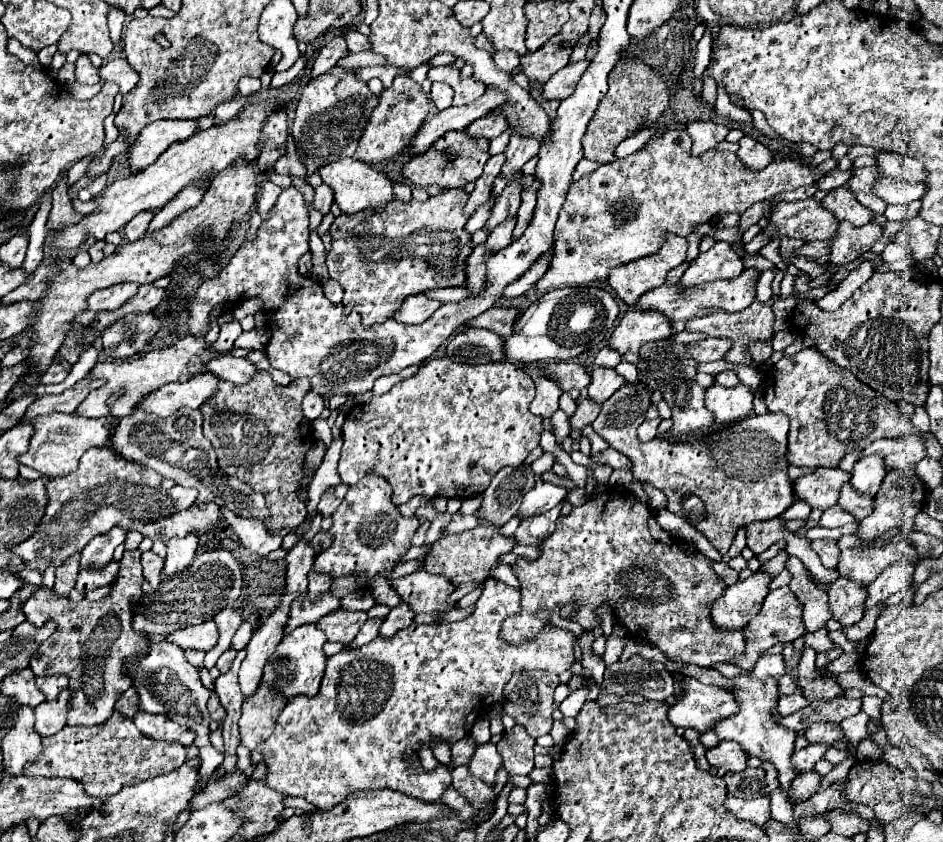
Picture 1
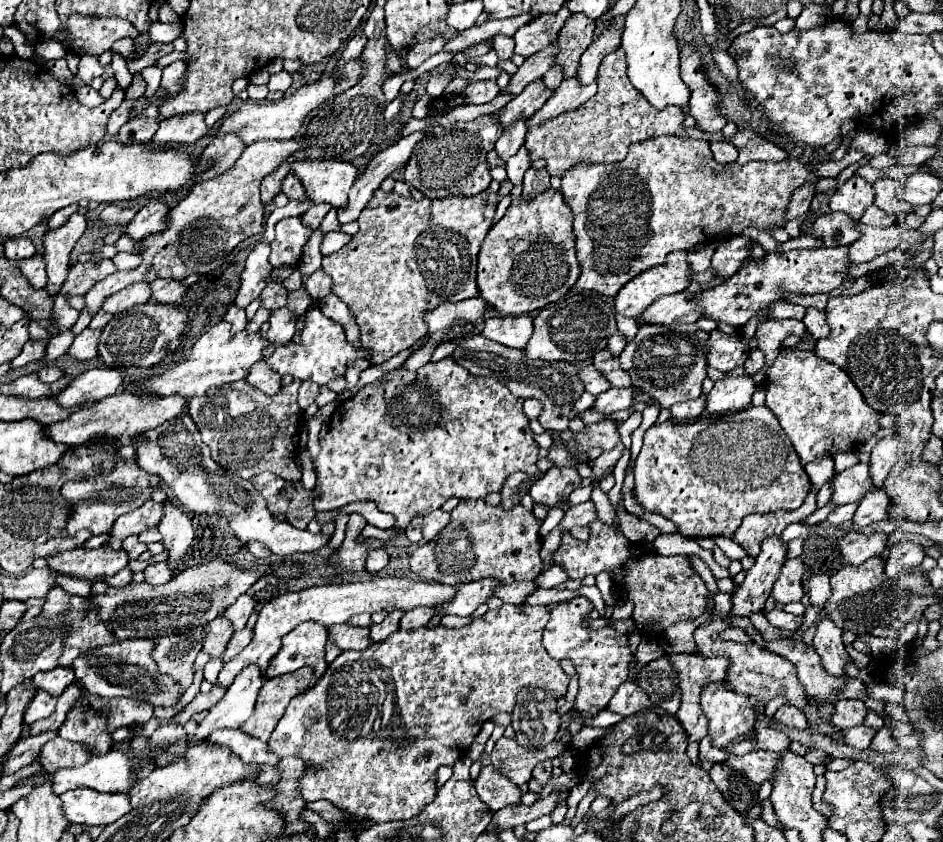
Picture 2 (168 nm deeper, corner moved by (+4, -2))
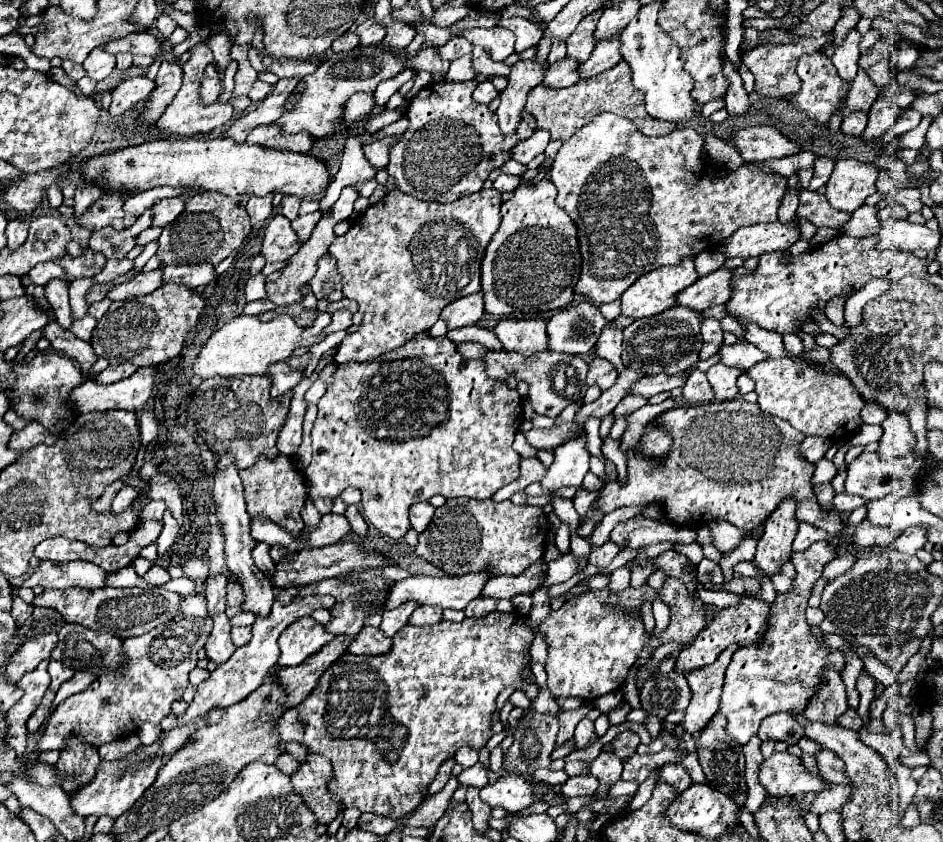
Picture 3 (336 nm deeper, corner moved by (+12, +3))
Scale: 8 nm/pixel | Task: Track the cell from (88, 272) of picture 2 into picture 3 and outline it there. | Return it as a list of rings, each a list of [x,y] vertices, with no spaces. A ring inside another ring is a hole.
[[[106,259],[106,265],[92,277],[92,281],[106,283],[106,281],[112,281],[114,277],[126,273],[128,269],[132,269],[132,261],[130,259]]]

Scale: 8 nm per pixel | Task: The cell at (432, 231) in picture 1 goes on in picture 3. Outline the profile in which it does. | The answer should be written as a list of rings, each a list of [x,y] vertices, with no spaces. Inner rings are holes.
[[[388,179],[390,193],[380,203],[374,203],[366,213],[348,229],[346,235],[336,237],[330,245],[330,257],[336,259],[336,269],[342,275],[342,293],[358,303],[358,311],[364,315],[358,331],[348,333],[340,343],[334,357],[336,363],[346,361],[370,361],[392,349],[398,349],[422,331],[428,331],[436,321],[444,305],[480,291],[480,261],[484,249],[500,225],[500,191],[480,189],[468,197],[460,197],[452,203],[420,201],[402,193],[396,181]]]

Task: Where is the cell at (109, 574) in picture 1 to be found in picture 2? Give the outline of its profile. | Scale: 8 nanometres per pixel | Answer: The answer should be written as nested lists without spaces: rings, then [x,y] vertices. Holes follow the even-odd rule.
[[[102,546],[96,550],[74,548],[68,552],[58,552],[46,558],[52,560],[52,568],[62,574],[74,574],[76,578],[96,578],[96,576],[113,576],[128,564],[126,550],[114,550]]]

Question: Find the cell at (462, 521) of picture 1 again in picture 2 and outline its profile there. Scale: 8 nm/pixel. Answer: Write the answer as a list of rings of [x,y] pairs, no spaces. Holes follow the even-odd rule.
[[[434,510],[430,514],[424,516],[424,524],[422,524],[422,536],[424,540],[432,540],[446,524],[448,524],[450,514],[442,512],[442,510]]]

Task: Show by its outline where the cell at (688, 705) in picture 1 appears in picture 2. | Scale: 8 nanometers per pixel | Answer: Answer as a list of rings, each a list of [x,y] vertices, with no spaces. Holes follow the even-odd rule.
[[[716,682],[708,684],[702,690],[702,710],[708,716],[708,736],[712,738],[712,744],[718,748],[728,746],[730,742],[742,742],[744,736],[748,738],[754,732],[754,724],[758,720],[756,708],[744,694],[736,694],[728,688],[726,682]]]

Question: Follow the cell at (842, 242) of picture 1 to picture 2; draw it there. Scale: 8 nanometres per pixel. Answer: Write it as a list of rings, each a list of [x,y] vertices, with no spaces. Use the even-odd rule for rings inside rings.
[[[900,220],[892,224],[890,228],[874,228],[866,224],[858,224],[858,230],[862,236],[850,246],[850,260],[870,262],[880,254],[886,254],[890,250],[902,250],[906,252],[910,246],[918,246],[924,242],[924,236],[918,230],[910,230]]]

